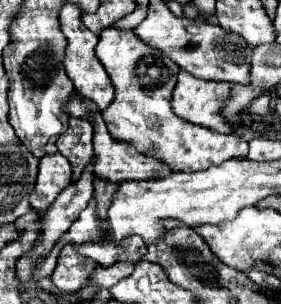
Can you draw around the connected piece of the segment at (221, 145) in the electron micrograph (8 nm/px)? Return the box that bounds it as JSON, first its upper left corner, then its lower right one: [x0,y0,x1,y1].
[96,28,248,172]

